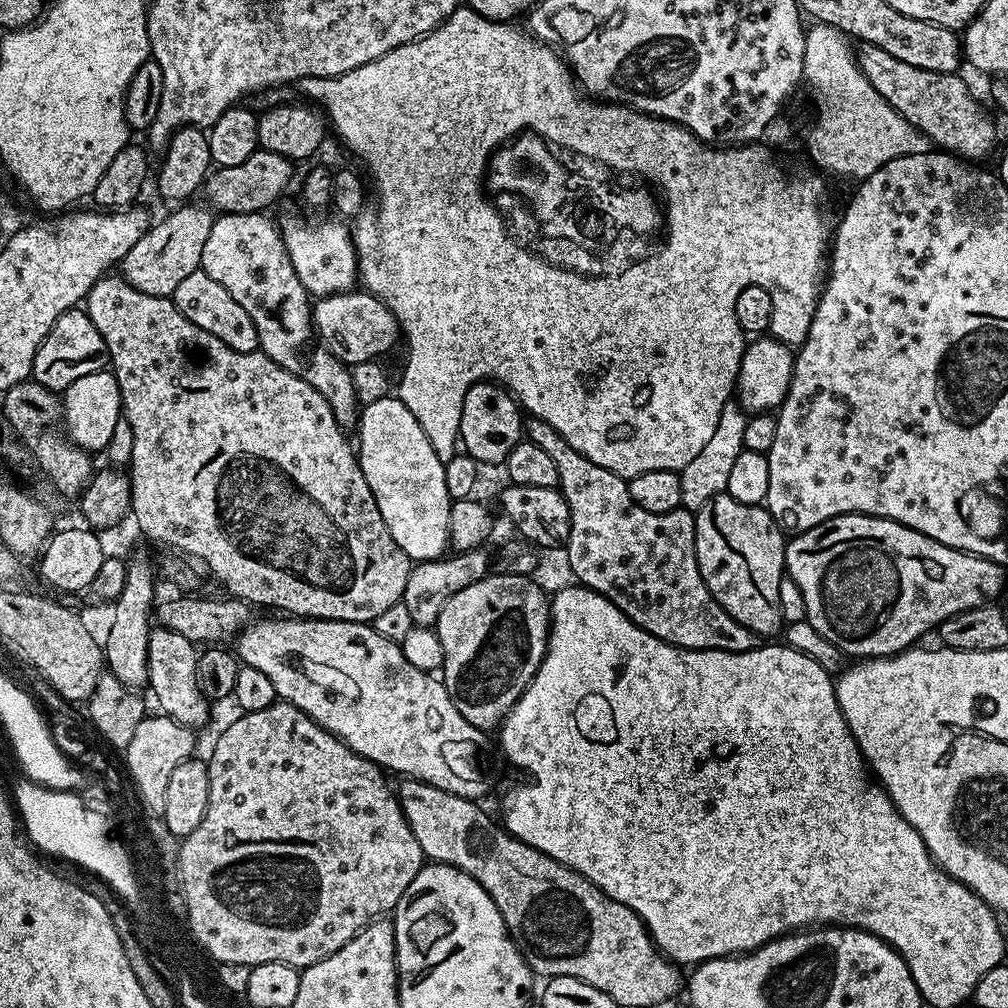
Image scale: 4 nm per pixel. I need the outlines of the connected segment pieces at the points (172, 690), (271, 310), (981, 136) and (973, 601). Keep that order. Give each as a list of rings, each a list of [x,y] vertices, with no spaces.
[[[153,627],[148,638],[148,682],[156,700],[160,703],[159,711],[170,716],[178,723],[196,730],[199,724],[208,720],[210,701],[200,687],[196,671],[197,645],[190,643],[182,634],[169,628]]]
[[[225,212],[217,215],[210,226],[206,246],[202,246],[200,268],[206,274],[210,274],[210,278],[214,278],[218,286],[226,286],[230,298],[234,298],[234,302],[238,302],[238,306],[242,306],[242,310],[250,314],[250,322],[254,322],[254,330],[258,330],[259,351],[266,353],[274,362],[278,362],[278,366],[310,382],[314,390],[318,390],[318,394],[322,394],[322,398],[330,402],[334,418],[341,426],[355,425],[358,420],[358,405],[349,365],[334,358],[334,354],[330,354],[328,348],[321,346],[314,335],[310,294],[302,286],[294,270],[294,262],[290,262],[281,225],[277,221],[275,224],[264,212]]]
[[[860,44],[855,53],[858,66],[862,74],[866,74],[870,86],[874,86],[874,90],[878,90],[878,94],[886,98],[910,126],[926,134],[937,149],[959,156],[965,162],[980,162],[983,156],[991,154],[996,144],[996,124],[980,109],[960,74],[918,70],[918,66],[893,58],[873,44]]]
[[[851,512],[845,516],[835,516],[818,526],[814,526],[805,532],[795,533],[787,541],[784,549],[784,566],[787,579],[792,580],[798,586],[802,594],[802,602],[806,602],[807,620],[822,638],[826,638],[841,653],[848,652],[852,658],[875,658],[877,656],[894,656],[905,648],[913,647],[917,643],[919,636],[924,636],[928,631],[939,629],[940,623],[946,618],[954,618],[954,614],[962,614],[962,610],[970,610],[974,606],[991,604],[999,601],[1000,591],[1004,588],[1005,569],[995,564],[993,560],[987,560],[981,556],[975,556],[969,552],[963,552],[957,548],[946,546],[926,534],[922,534],[913,528],[907,528],[904,524],[899,524],[893,520],[883,520],[881,516],[863,516],[861,512]]]

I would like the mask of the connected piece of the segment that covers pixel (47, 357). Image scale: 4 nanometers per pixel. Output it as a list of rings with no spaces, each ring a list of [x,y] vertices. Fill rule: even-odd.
[[[74,307],[60,315],[58,322],[54,322],[50,334],[46,334],[42,346],[38,346],[38,354],[34,354],[31,379],[60,394],[74,382],[78,382],[78,378],[103,372],[109,364],[108,347],[102,334],[98,334],[94,322],[90,322],[87,311]]]

